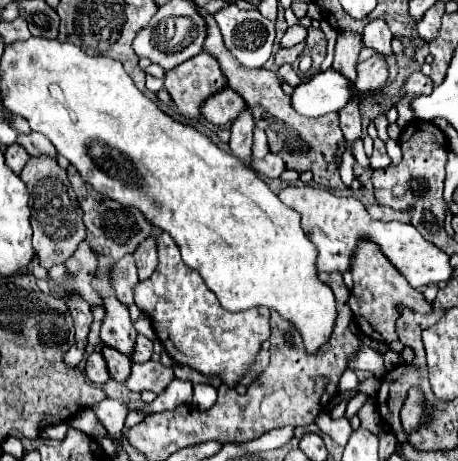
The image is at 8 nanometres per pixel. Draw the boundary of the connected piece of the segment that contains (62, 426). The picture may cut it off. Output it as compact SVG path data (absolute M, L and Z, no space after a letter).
M60 422L60 424L54 424L54 426L50 426L50 428L46 428L44 430L44 434L42 434L42 438L44 440L62 440L62 438L66 438L66 432L68 432L68 424L66 422Z

